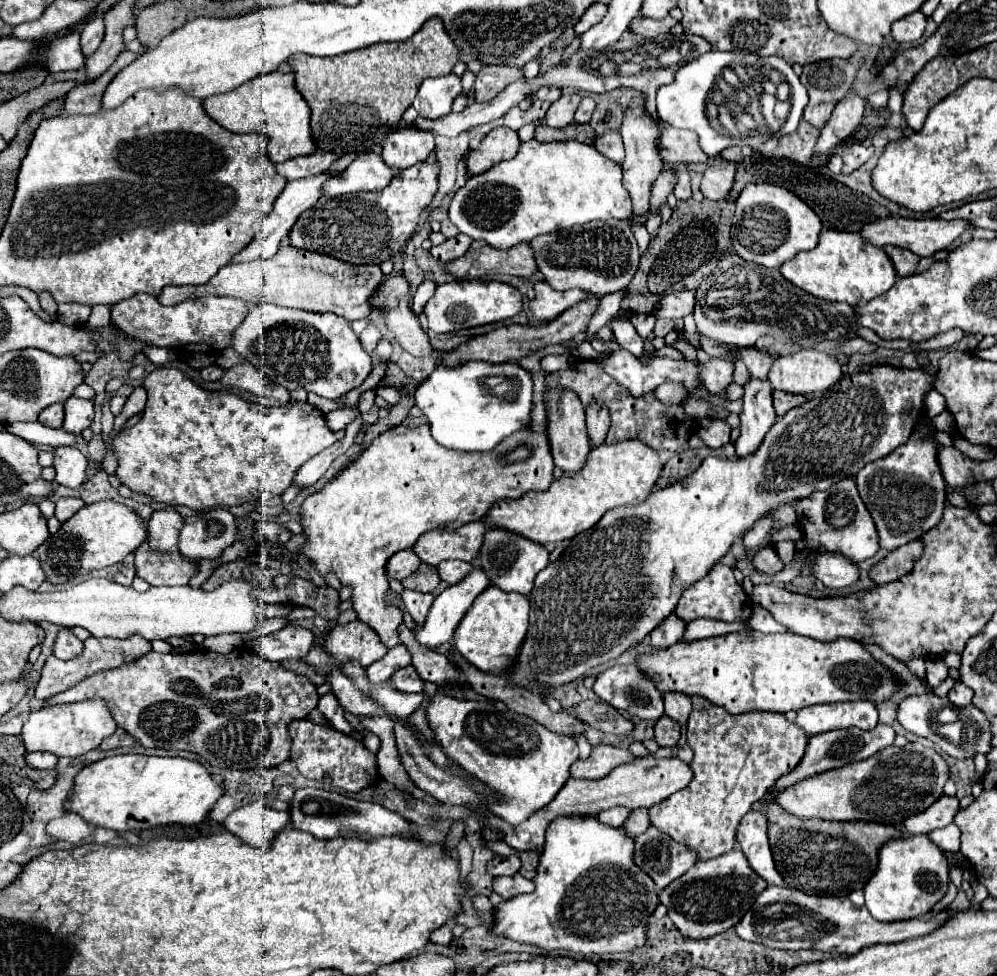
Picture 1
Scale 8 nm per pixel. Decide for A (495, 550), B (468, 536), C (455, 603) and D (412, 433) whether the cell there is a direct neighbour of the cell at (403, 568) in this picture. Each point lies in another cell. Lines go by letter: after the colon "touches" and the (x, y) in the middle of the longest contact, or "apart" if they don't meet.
A: apart
B: touches (416, 554)
C: apart
D: touches (392, 555)

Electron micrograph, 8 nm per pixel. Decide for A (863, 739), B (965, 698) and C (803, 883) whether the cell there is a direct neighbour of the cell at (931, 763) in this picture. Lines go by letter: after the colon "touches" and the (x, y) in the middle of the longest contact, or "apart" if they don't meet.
A: touches (831, 769)
B: apart
C: touches (838, 820)

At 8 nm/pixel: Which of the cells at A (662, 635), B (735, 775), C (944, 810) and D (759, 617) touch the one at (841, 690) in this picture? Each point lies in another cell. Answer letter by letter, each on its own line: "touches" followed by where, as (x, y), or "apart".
A: touches (667, 647)
B: touches (746, 711)
C: apart
D: touches (766, 633)

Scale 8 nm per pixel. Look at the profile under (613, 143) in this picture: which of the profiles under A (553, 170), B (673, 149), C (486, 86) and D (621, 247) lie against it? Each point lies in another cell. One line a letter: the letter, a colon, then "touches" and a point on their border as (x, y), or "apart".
A: touches (604, 155)
B: apart
C: apart
D: apart

